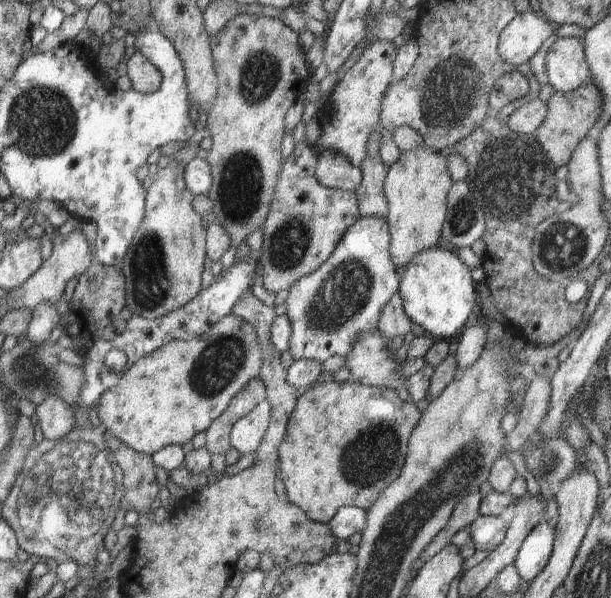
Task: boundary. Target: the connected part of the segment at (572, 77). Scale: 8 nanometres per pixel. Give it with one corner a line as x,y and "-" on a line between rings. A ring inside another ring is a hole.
568,37
557,39
545,54
545,73
555,92
566,94
591,81
583,53
583,41

